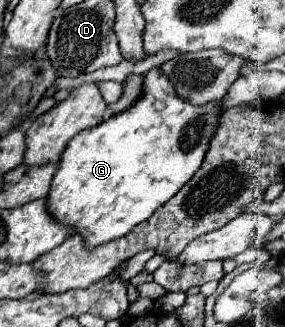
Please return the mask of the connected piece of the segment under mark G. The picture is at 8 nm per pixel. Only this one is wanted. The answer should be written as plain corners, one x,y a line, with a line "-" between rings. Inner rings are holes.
151,69
145,75
143,95
133,103
133,107
111,115
93,129
85,129
73,137
59,159
59,169
53,177
51,191
47,197
49,213
65,223
73,225
79,235
85,237
89,247
119,239
127,235
133,227
147,221
161,205
165,205
201,167
201,161
209,149
219,119
221,103
211,101
207,105
193,105
175,95
173,85
167,81
163,71

